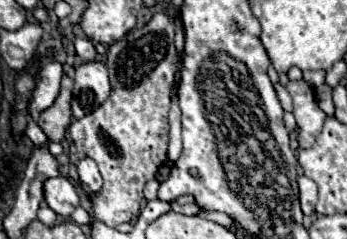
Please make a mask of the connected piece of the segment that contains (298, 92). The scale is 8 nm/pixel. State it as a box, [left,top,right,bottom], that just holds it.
[286,81,322,149]

